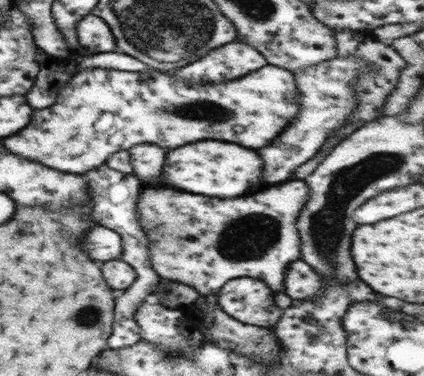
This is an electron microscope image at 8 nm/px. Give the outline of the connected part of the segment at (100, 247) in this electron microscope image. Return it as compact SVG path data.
M95 224L83 237L85 253L93 261L106 262L112 259L121 259L123 254L123 240L117 232Z

